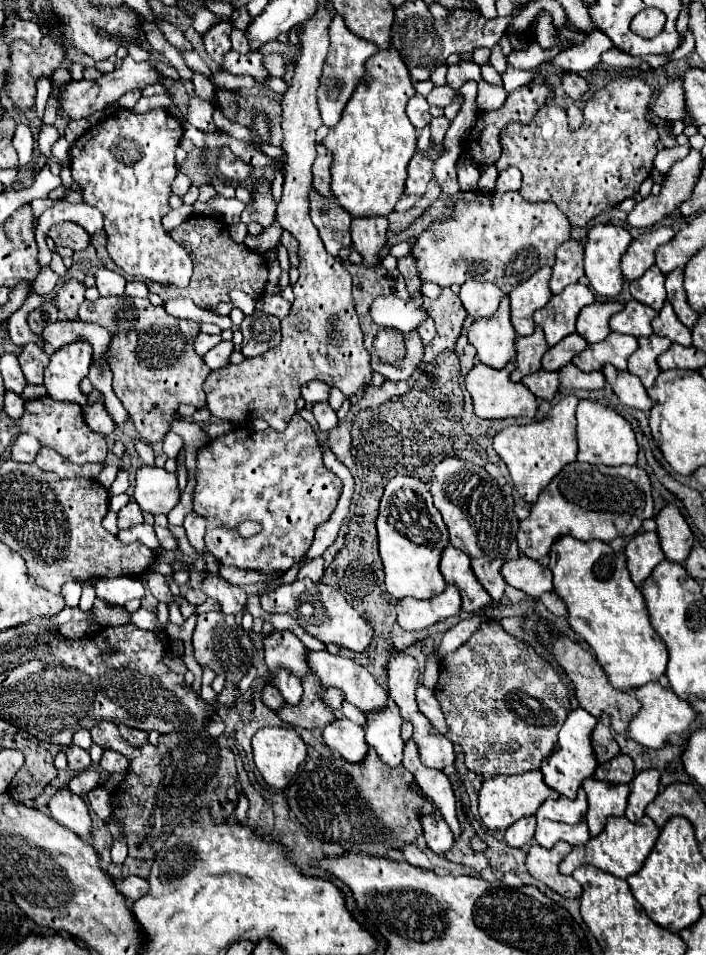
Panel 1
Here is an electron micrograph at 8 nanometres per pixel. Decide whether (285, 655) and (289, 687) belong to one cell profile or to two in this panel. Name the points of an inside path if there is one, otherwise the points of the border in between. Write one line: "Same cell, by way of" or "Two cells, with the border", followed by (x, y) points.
Two cells, with the border (273, 686), (273, 680), (276, 678), (278, 671), (281, 670), (288, 670), (292, 675), (295, 675), (295, 678), (304, 681)

